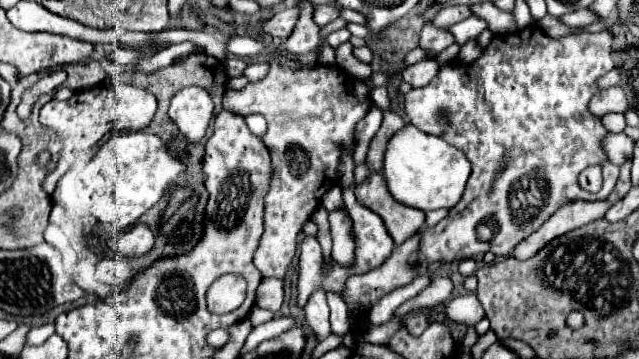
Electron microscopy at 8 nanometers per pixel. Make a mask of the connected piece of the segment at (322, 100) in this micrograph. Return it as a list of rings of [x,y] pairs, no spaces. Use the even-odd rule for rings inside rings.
[[[277,64],[269,66],[269,74],[255,84],[247,84],[243,90],[227,90],[223,94],[223,108],[235,114],[261,114],[267,120],[267,132],[263,136],[265,146],[271,152],[271,184],[265,196],[265,232],[255,250],[253,263],[265,278],[283,278],[293,258],[261,258],[261,256],[295,256],[297,234],[305,220],[317,208],[321,196],[329,186],[337,184],[337,160],[339,148],[353,148],[353,128],[369,112],[371,98],[365,84],[337,66],[315,66],[313,70],[285,70]]]

